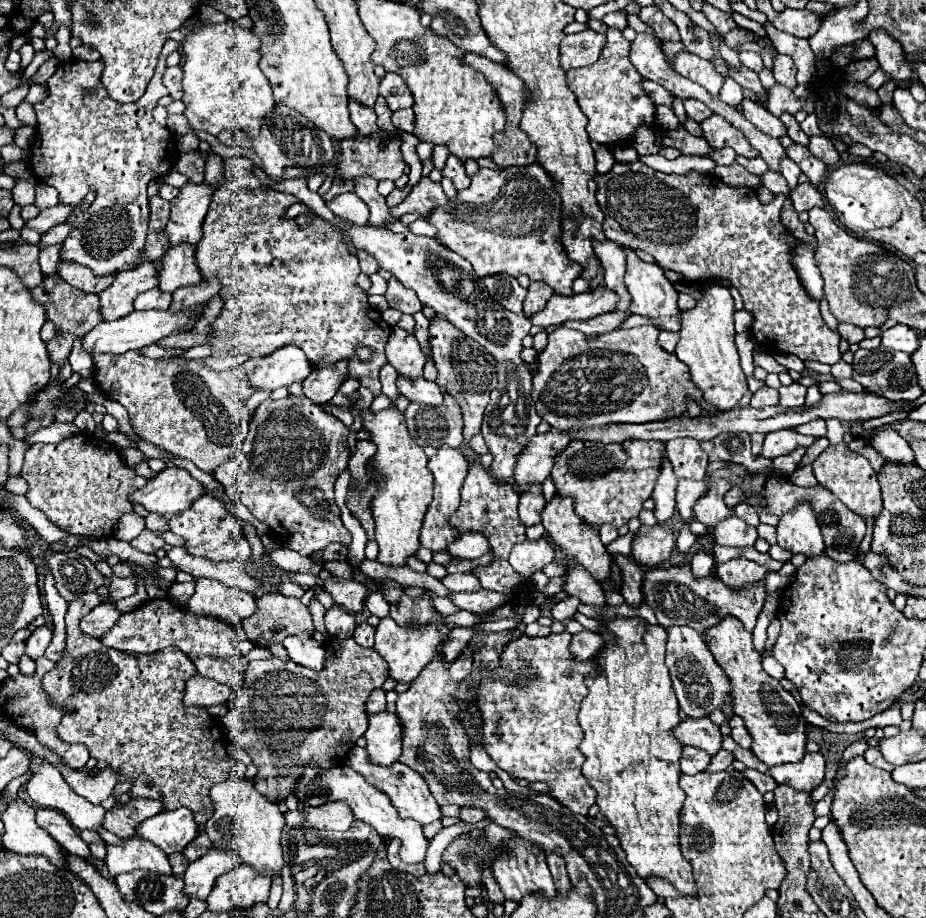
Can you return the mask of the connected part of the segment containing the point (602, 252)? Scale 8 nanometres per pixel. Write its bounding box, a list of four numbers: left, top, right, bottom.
[594,240,630,312]

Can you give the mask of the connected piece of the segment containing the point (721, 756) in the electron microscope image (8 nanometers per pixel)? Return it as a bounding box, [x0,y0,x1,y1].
[706,750,734,772]

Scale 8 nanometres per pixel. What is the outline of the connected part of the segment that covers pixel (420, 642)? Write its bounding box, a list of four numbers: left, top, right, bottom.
[374,616,442,682]

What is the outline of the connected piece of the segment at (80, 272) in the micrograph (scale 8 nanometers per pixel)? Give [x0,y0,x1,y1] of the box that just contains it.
[58,260,118,294]

